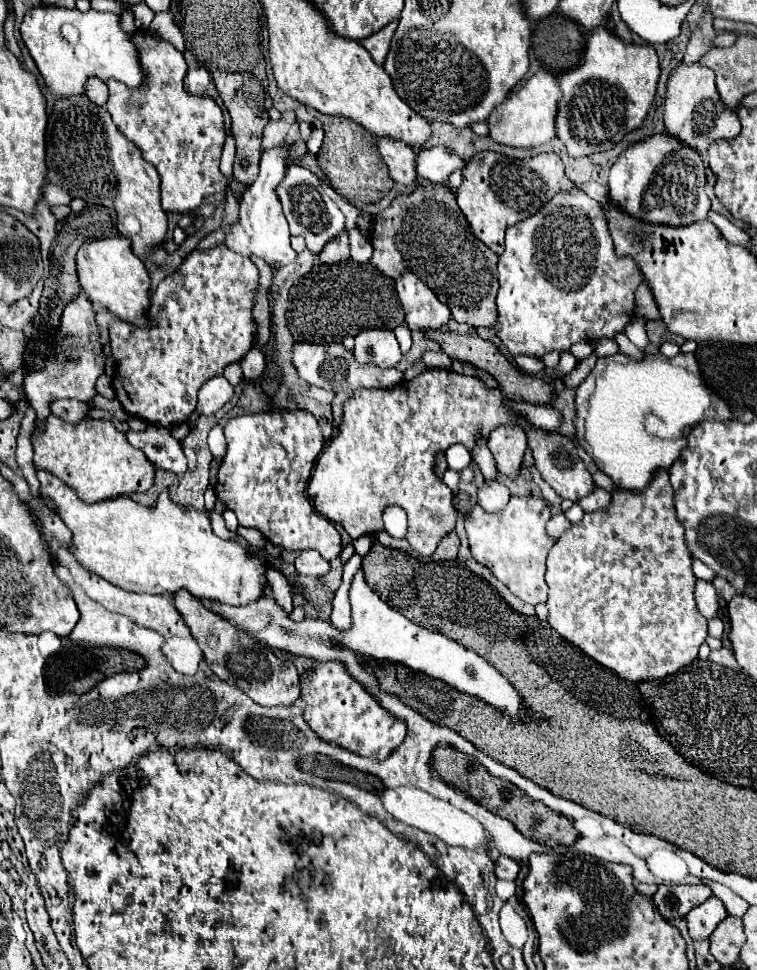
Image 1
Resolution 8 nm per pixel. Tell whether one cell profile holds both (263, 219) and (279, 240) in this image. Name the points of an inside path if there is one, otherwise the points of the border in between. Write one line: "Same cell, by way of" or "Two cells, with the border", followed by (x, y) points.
Same cell, by way of (266, 232)

